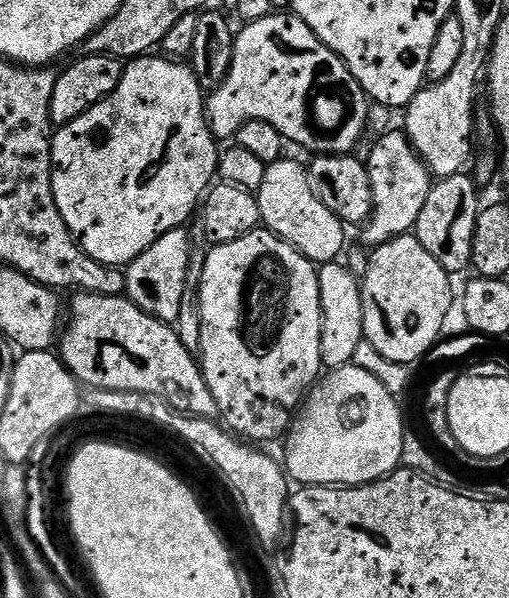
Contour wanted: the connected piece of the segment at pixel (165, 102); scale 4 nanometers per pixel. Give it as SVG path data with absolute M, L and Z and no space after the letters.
M136 57L130 60L123 68L123 76L117 89L113 89L111 95L104 97L100 103L93 105L85 113L81 113L81 117L62 124L54 132L51 141L51 184L53 185L53 197L57 201L57 209L61 209L61 217L71 234L75 236L79 248L88 257L105 264L106 267L122 268L133 262L141 253L145 253L145 249L149 249L149 245L153 245L157 237L169 233L174 227L183 227L186 219L194 211L196 214L201 200L212 186L219 169L221 147L215 136L211 134L207 122L205 92L203 86L197 81L194 71L186 62L176 61L171 57L151 58L155 57Z

